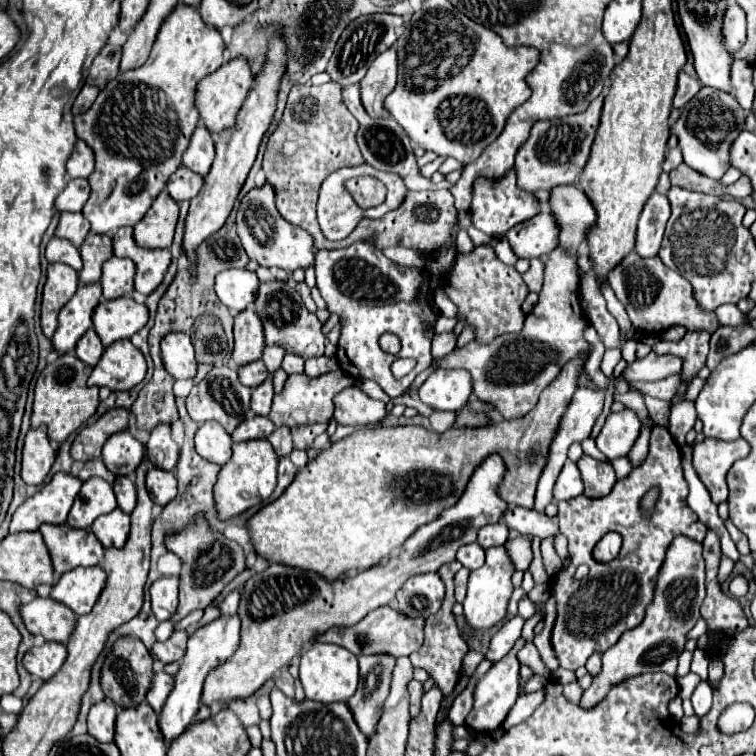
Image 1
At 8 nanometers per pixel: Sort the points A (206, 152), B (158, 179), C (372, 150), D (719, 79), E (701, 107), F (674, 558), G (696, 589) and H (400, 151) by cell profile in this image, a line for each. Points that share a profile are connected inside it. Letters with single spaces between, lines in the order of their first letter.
A
B
C H
D
E
F G

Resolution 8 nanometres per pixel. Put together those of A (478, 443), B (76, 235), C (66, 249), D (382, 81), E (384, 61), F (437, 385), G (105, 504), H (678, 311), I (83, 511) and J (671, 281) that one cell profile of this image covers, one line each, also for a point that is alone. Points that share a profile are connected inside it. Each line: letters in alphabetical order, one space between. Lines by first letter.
A
B
C
D E
F
G I
H J

